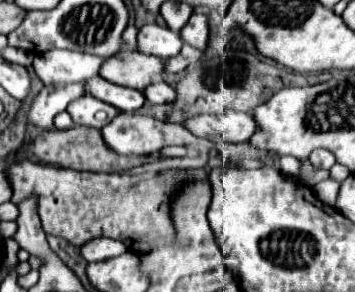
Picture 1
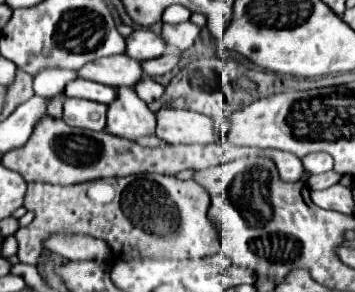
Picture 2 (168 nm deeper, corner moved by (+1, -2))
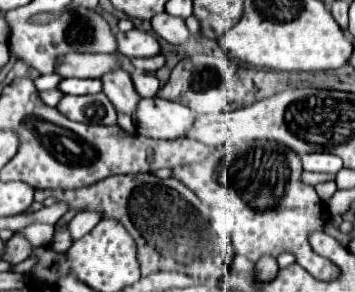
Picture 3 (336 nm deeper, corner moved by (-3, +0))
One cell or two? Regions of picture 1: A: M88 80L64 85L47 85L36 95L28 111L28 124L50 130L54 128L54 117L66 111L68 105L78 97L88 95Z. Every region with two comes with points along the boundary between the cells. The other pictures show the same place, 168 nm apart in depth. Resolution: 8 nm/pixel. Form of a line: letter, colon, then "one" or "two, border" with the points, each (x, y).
A: one

